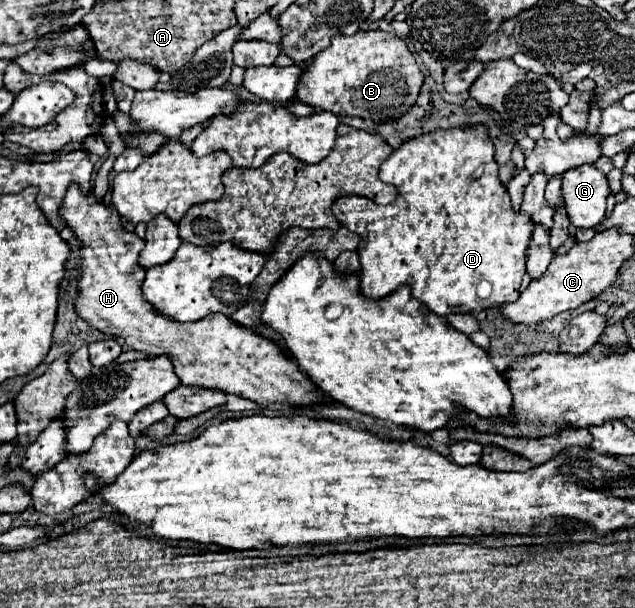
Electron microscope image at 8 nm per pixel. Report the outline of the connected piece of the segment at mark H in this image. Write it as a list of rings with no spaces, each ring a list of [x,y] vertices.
[[[69,186],[67,194],[59,208],[61,218],[65,224],[73,230],[77,240],[81,242],[81,278],[77,282],[77,296],[75,296],[75,312],[89,322],[93,328],[107,336],[119,336],[123,338],[133,350],[147,352],[149,356],[169,356],[175,374],[179,376],[181,384],[187,386],[203,386],[213,390],[223,390],[225,394],[237,394],[247,400],[253,400],[259,406],[267,406],[271,402],[291,402],[291,404],[313,404],[319,400],[319,392],[315,384],[297,368],[297,364],[291,358],[285,358],[281,348],[275,342],[269,342],[267,338],[261,338],[259,334],[245,330],[243,326],[231,322],[231,318],[223,314],[213,314],[197,322],[179,324],[159,312],[143,298],[141,294],[141,282],[145,278],[145,270],[137,264],[139,252],[143,250],[145,242],[133,234],[127,232],[121,224],[121,218],[115,210],[107,208],[101,198],[95,194],[83,194],[79,186]]]

